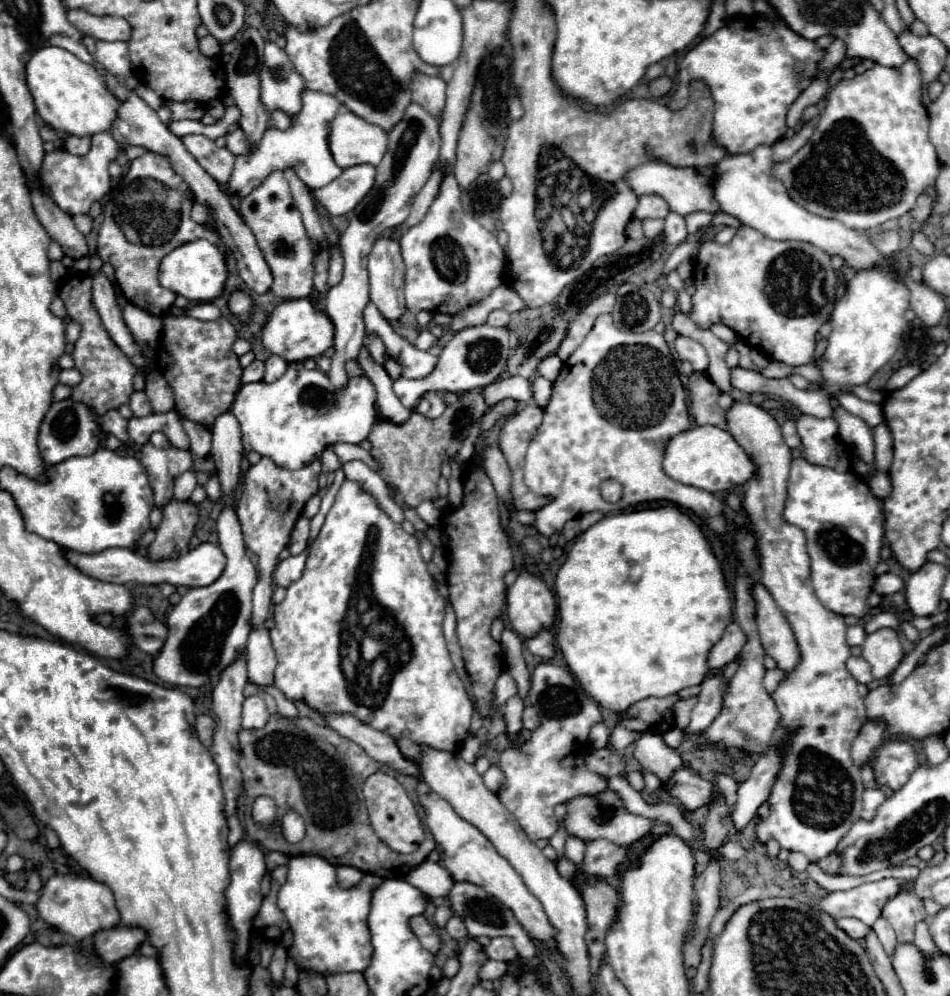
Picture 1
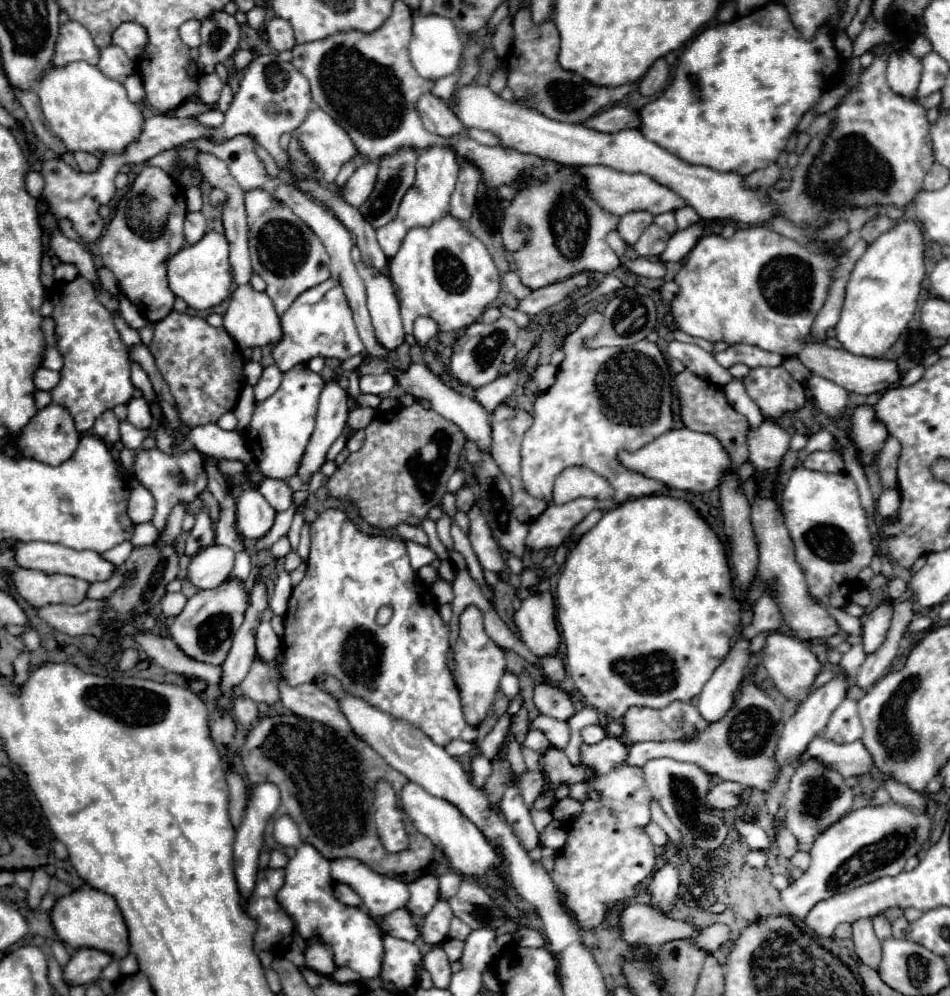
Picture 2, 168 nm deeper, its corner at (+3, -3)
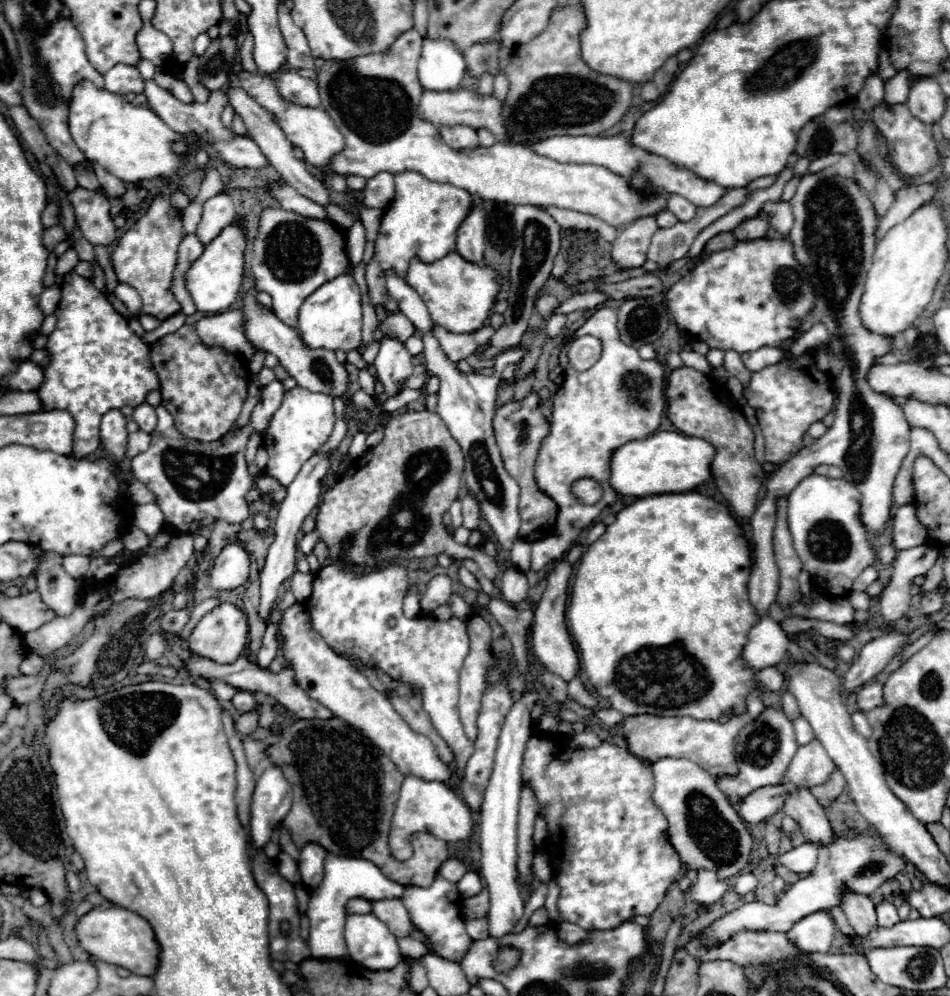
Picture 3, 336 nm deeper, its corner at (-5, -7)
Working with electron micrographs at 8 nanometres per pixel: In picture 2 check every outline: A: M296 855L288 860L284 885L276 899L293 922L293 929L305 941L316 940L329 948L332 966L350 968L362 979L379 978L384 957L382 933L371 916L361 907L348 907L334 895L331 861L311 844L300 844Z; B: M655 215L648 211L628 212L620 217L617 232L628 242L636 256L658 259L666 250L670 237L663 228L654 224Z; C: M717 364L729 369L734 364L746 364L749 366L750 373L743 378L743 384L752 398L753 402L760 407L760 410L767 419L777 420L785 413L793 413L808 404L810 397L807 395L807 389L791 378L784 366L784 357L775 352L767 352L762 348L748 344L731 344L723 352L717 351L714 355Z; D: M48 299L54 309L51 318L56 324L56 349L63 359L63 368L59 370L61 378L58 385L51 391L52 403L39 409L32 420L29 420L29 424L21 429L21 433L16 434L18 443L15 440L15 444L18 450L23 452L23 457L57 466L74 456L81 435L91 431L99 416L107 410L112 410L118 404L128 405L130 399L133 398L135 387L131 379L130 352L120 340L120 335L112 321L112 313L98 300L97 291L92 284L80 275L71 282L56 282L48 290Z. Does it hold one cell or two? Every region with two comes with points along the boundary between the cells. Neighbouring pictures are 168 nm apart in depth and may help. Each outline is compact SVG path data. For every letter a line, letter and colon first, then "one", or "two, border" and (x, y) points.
A: one
B: two, border (653, 223), (641, 233), (631, 248)
C: two, border (780, 366), (758, 365), (750, 369)
D: two, border (52, 403), (62, 405), (72, 416), (75, 427), (82, 433)

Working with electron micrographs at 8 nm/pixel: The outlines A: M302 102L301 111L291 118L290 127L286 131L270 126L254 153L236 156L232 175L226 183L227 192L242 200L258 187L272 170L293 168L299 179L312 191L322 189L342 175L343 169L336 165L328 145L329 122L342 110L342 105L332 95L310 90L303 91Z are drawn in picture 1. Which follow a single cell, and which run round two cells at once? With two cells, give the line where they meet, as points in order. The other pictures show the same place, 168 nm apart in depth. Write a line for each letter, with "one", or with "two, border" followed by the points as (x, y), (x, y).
A: one

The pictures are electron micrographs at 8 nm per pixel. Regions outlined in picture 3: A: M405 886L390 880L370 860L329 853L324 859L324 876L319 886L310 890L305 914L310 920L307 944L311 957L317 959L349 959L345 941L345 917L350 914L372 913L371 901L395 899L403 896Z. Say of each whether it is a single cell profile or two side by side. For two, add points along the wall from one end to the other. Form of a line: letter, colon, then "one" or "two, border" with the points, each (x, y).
A: two, border (370, 901), (363, 897), (353, 897), (344, 907), (346, 914)

